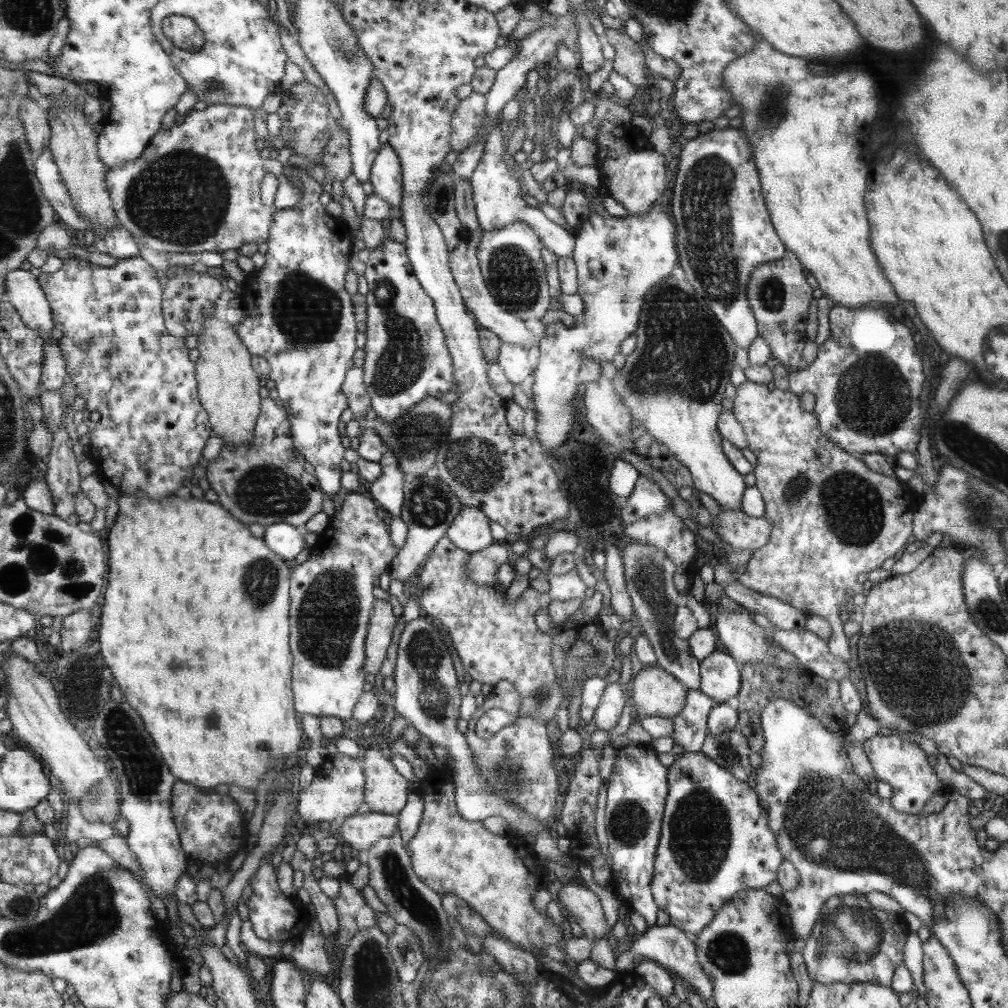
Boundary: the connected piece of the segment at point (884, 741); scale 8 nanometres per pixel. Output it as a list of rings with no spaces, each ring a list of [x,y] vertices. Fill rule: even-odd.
[[[878,733],[864,741],[863,748],[878,781],[884,780],[892,786],[892,797],[889,801],[897,811],[917,815],[924,808],[926,802],[930,800],[930,797],[934,795],[939,783],[942,783],[933,770],[934,766],[930,766],[928,763],[927,754],[910,740],[902,740],[899,736],[884,736]]]

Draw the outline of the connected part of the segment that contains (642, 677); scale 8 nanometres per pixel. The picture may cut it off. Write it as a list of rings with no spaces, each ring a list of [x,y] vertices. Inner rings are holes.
[[[657,665],[644,666],[635,676],[633,687],[632,698],[640,718],[657,715],[673,720],[686,707],[688,688]]]

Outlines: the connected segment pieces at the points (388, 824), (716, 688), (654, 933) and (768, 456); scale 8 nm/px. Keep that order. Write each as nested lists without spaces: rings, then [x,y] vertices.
[[[368,812],[352,814],[344,818],[337,830],[343,841],[348,842],[352,849],[368,851],[380,838],[388,838],[398,832],[397,815]]]
[[[714,651],[700,661],[700,690],[715,704],[726,703],[740,690],[740,670],[731,654]]]
[[[654,925],[633,944],[630,949],[630,957],[640,956],[643,960],[652,960],[656,964],[660,964],[662,968],[666,968],[668,972],[680,976],[686,982],[686,985],[692,986],[695,992],[700,995],[702,1000],[707,1000],[713,997],[713,986],[708,978],[707,972],[703,969],[703,965],[698,962],[698,952],[694,938],[686,931],[680,930],[680,927],[666,925]]]
[[[746,379],[746,381],[737,388],[737,395],[734,399],[732,411],[736,420],[743,426],[748,440],[747,447],[757,456],[757,464],[753,468],[753,473],[756,477],[755,485],[761,492],[764,503],[766,503],[764,517],[772,523],[771,540],[768,541],[766,546],[752,553],[748,564],[744,566],[741,570],[741,575],[738,576],[736,580],[752,591],[758,591],[766,596],[776,597],[784,602],[790,603],[794,608],[801,610],[808,617],[818,615],[826,619],[833,628],[833,635],[828,642],[830,652],[832,652],[836,658],[840,658],[840,660],[854,660],[854,642],[844,635],[838,608],[840,608],[840,604],[846,604],[848,594],[852,594],[853,598],[856,593],[864,591],[862,587],[863,584],[856,584],[858,574],[866,574],[867,572],[876,570],[876,568],[882,567],[886,558],[898,557],[898,552],[904,548],[904,542],[908,542],[908,538],[912,536],[912,516],[915,516],[914,510],[916,510],[916,508],[914,508],[914,500],[908,498],[908,492],[902,488],[902,484],[896,480],[896,476],[884,476],[884,474],[878,474],[878,472],[870,470],[862,458],[857,459],[855,455],[848,454],[848,451],[845,451],[843,447],[832,442],[831,439],[819,429],[819,419],[816,418],[814,412],[804,411],[800,405],[800,396],[794,394],[792,391],[783,391],[780,389],[770,390],[765,384],[758,384]]]

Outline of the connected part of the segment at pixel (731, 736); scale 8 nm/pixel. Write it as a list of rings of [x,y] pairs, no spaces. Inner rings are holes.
[[[740,730],[726,731],[719,736],[706,736],[700,752],[727,768],[735,778],[747,782],[750,772],[748,740]]]

